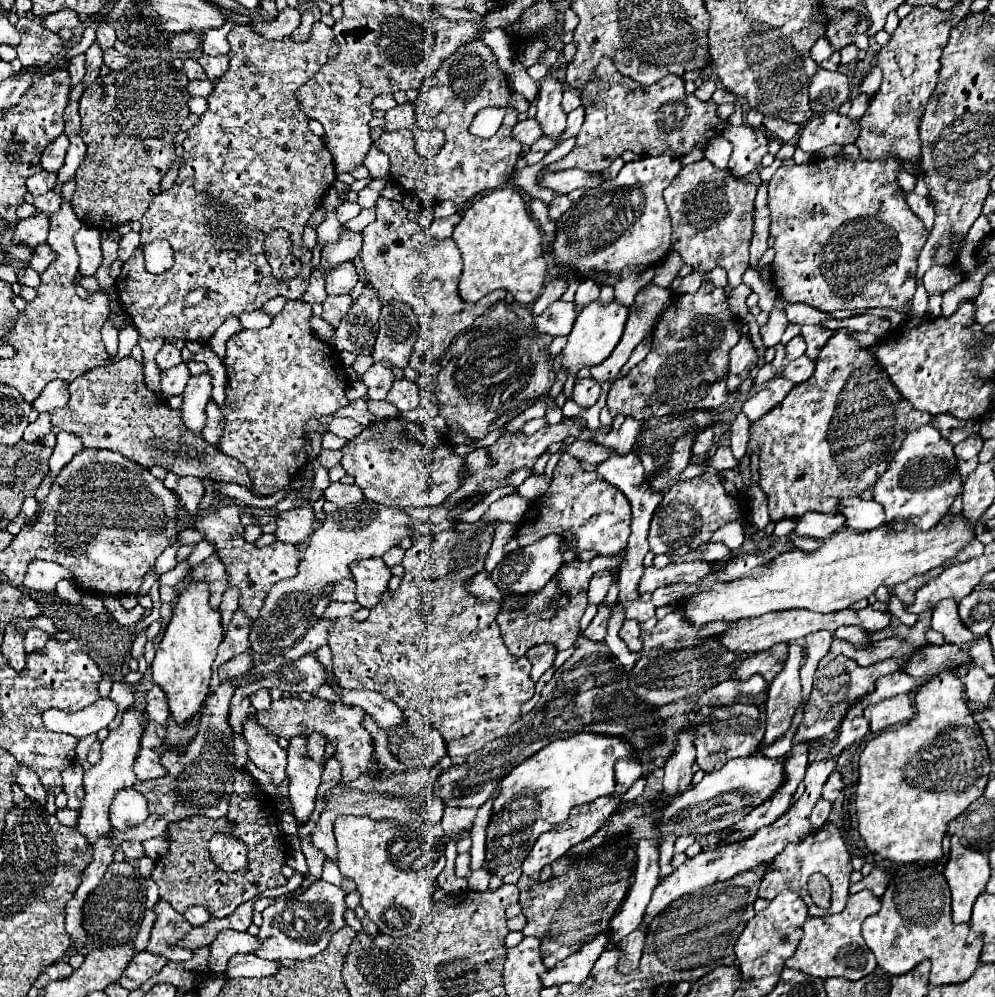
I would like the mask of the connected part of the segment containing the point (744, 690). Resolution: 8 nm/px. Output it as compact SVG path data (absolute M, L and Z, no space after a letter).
M753 674L753 678L749 680L723 680L699 696L697 710L701 710L701 706L735 706L743 698L755 698L765 690L767 682L765 678L761 678L761 674Z

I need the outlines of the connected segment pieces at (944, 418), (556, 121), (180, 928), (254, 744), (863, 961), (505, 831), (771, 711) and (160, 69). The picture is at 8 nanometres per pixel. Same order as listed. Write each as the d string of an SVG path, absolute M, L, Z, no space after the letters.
M835 330L815 360L813 376L797 384L781 404L761 416L749 428L749 450L759 450L759 486L767 494L771 520L799 520L805 512L837 514L841 500L859 496L863 490L875 486L877 478L881 478L881 474L887 470L889 458L893 458L893 454L901 448L905 434L919 430L925 424L937 428L951 446L957 446L965 438L979 432L977 420L959 420L951 414L933 416L921 410L913 410L913 406L909 406L909 402L897 394L893 382L889 382L889 376L873 358L873 350L859 346L851 330Z
M547 76L541 80L539 96L535 100L537 106L535 118L541 124L545 136L557 138L565 130L567 116L561 110L561 96L563 96L563 84L557 78Z
M165 900L155 904L155 924L151 930L151 940L147 950L165 956L167 960L189 960L193 952L185 946L179 946L181 938L189 934L193 926L185 920L183 914L175 912Z
M251 706L247 712L247 718L243 722L245 740L249 742L249 760L263 772L271 774L273 784L279 786L287 778L287 774L285 774L287 750L283 750L269 732L265 732L259 724L253 722L253 714L255 714L255 710Z
M857 892L849 896L847 906L839 914L821 916L821 918L807 918L803 930L803 938L795 950L795 954L787 960L787 966L793 970L799 970L803 974L811 974L817 978L833 978L841 976L847 980L859 980L867 974L871 974L877 966L873 952L867 948L863 936L861 936L861 922L879 910L879 898L869 892Z
M581 732L565 740L549 742L545 750L515 766L501 780L499 796L493 802L493 816L487 828L487 870L497 876L517 870L539 834L565 822L573 806L613 794L613 766L621 758L637 758L637 752L625 738Z
M791 644L789 658L783 670L773 678L767 694L767 730L761 746L773 744L781 738L793 722L797 708L801 706L801 682L799 668L803 658L803 646Z
M141 58L131 62L131 66L97 78L87 86L79 102L81 114L81 138L87 144L85 162L77 168L77 188L71 206L77 218L85 226L97 230L111 230L119 224L131 220L141 220L149 202L161 190L161 178L175 162L175 136L181 130L181 122L189 116L187 102L191 94L187 92L189 78L185 72L177 70L165 58Z

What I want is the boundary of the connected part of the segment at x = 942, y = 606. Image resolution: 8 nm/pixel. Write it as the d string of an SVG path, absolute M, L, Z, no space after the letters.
M947 598L945 602L939 602L933 608L931 628L935 632L941 632L945 636L945 642L953 642L953 644L959 644L959 646L969 644L971 640L975 640L975 636L959 620L957 602L951 600L951 598Z

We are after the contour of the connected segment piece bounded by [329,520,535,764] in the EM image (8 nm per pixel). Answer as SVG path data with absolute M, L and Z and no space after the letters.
M499 520L489 522L473 532L449 528L415 538L403 558L405 576L391 600L371 608L365 622L345 616L337 618L329 630L333 672L339 686L349 690L375 690L401 706L401 710L421 712L445 738L447 754L453 764L465 762L469 754L483 748L493 738L501 738L501 734L521 718L521 706L531 700L535 688L535 682L529 676L529 660L525 656L521 660L513 658L501 640L495 622L499 612L497 602L481 602L481 598L465 594L465 582L469 582L477 570L483 570L493 532L499 524Z

